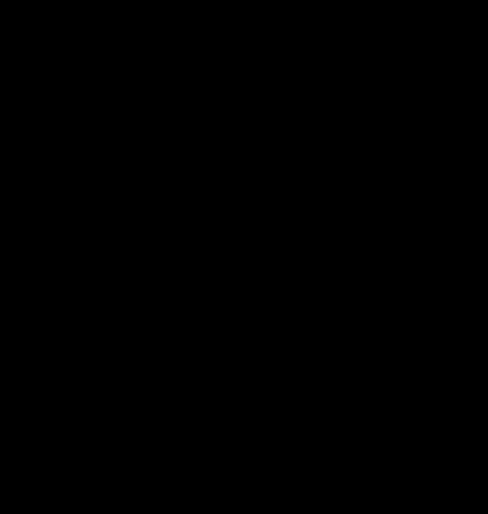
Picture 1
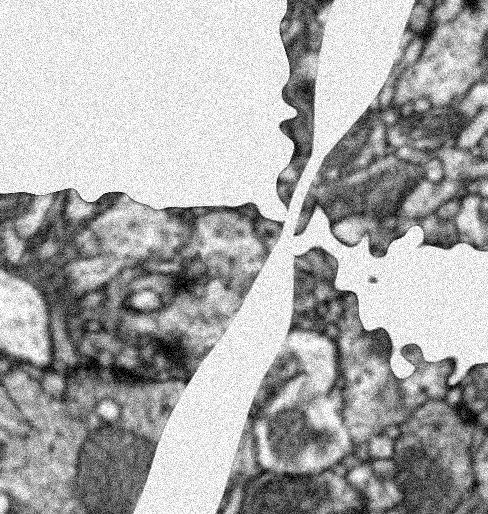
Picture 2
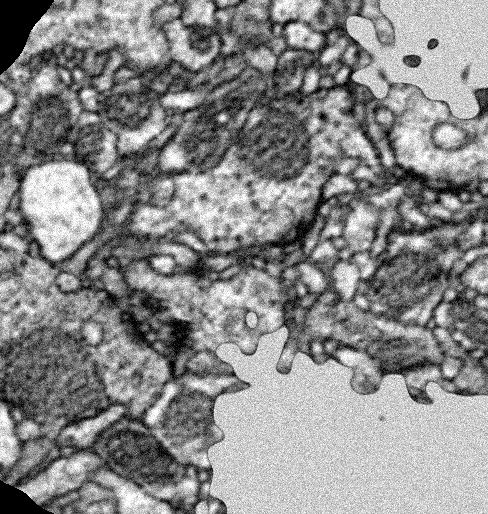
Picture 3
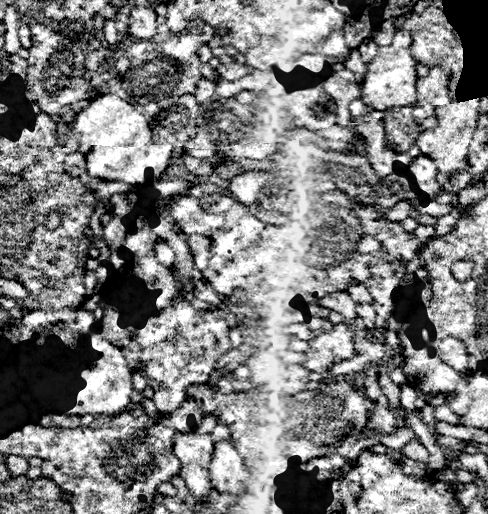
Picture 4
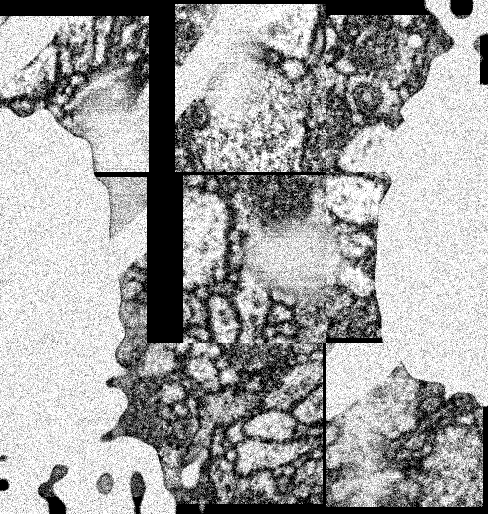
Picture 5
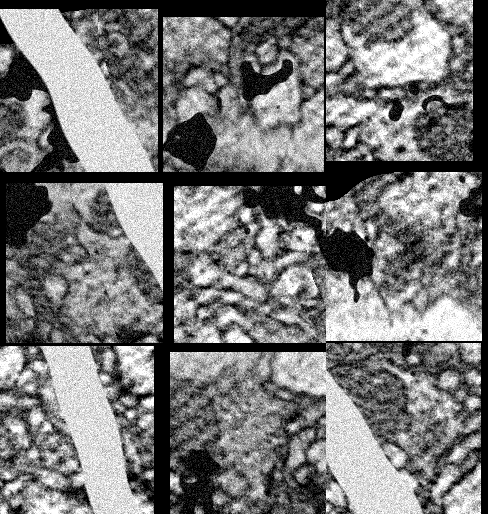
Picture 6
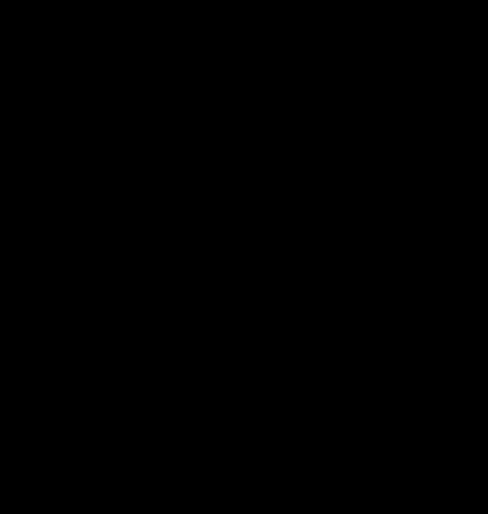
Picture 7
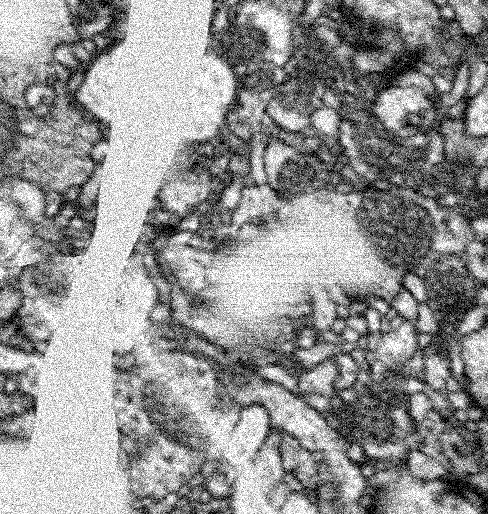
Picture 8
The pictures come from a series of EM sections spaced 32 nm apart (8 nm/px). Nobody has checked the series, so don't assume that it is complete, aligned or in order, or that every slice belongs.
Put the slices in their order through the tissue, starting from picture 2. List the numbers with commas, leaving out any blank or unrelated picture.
2, 3, 4, 5, 6, 8

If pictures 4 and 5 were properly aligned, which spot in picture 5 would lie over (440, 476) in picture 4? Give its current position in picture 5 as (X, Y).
(140, 71)

